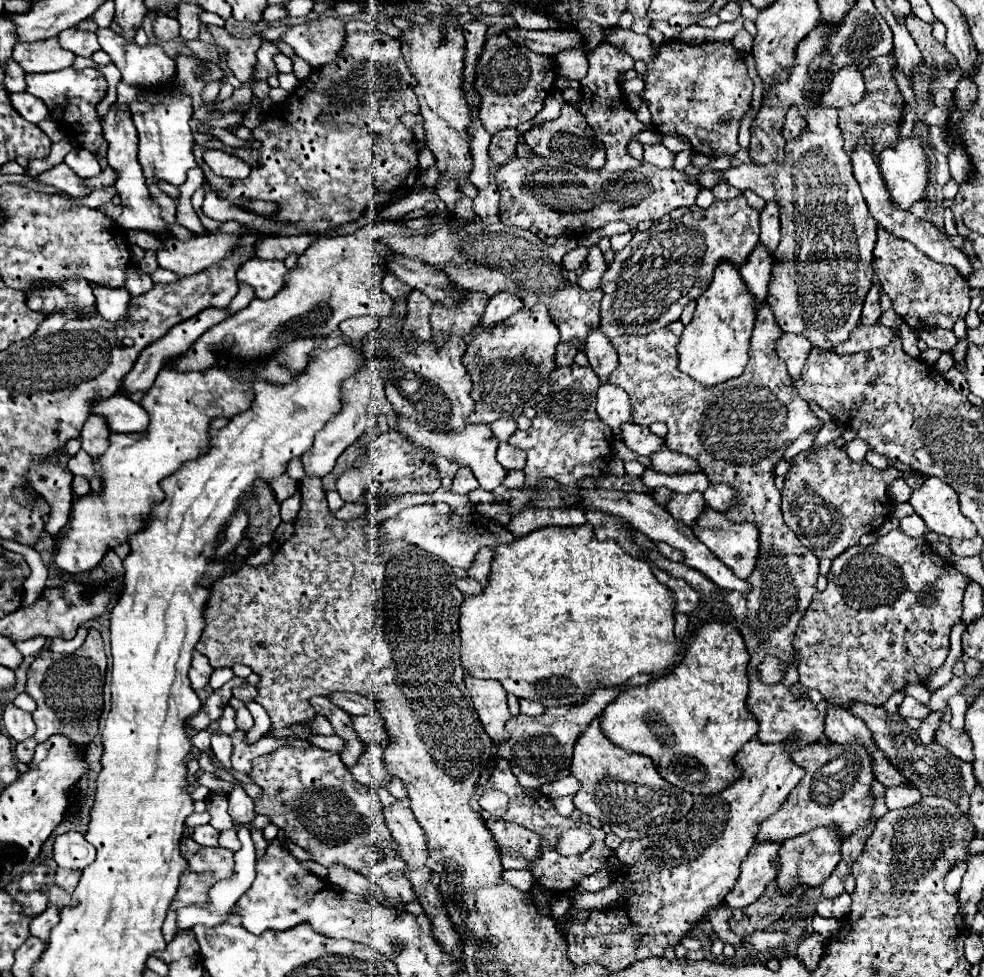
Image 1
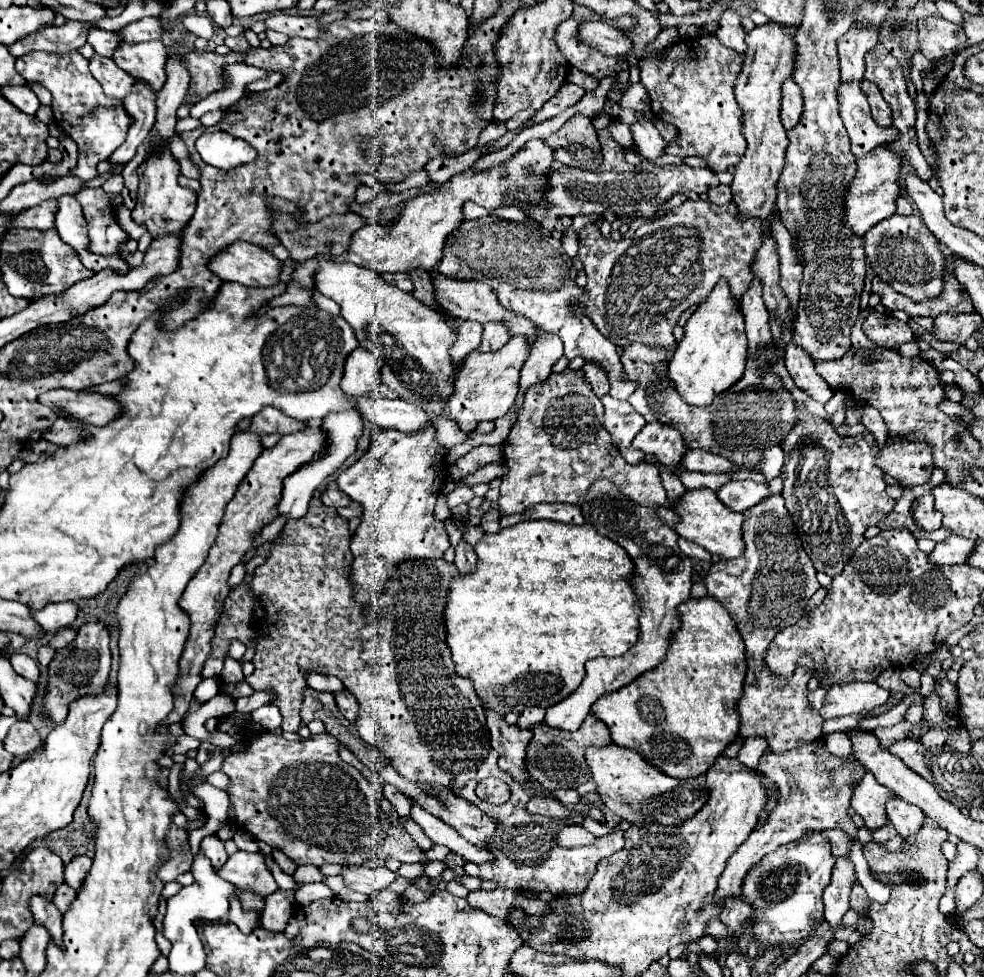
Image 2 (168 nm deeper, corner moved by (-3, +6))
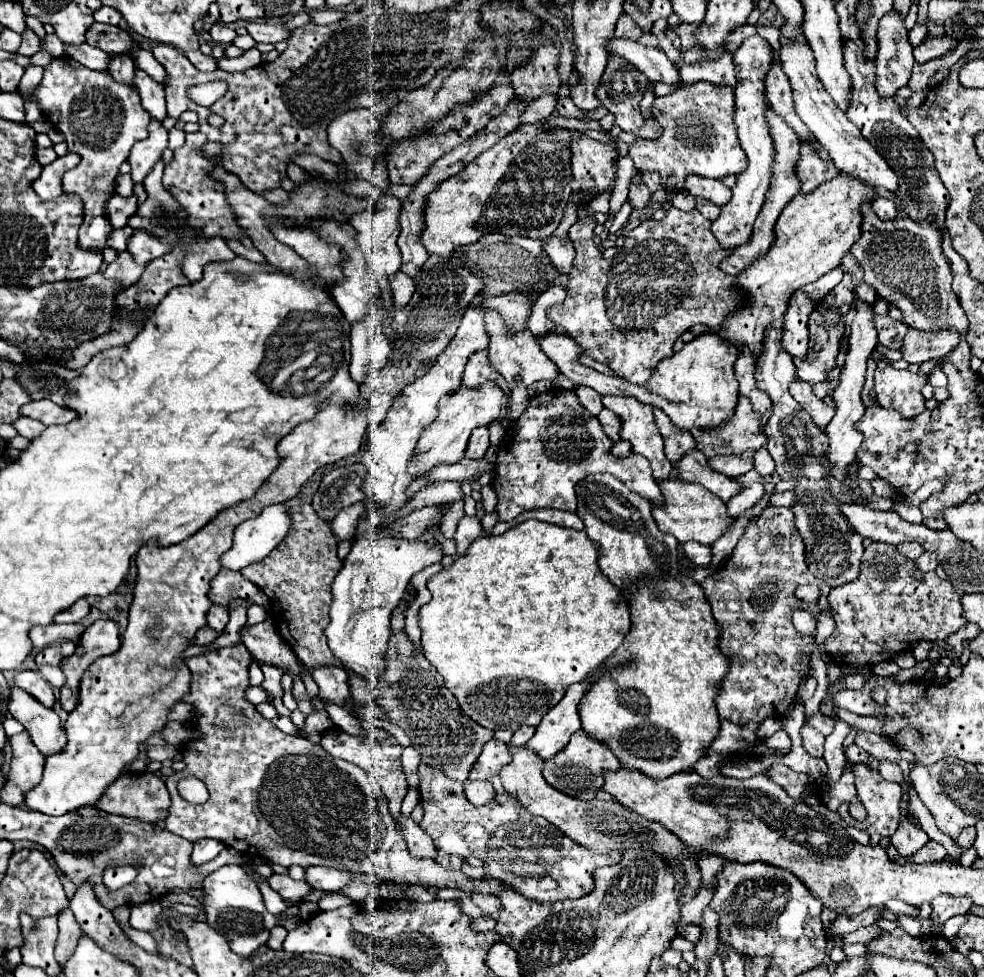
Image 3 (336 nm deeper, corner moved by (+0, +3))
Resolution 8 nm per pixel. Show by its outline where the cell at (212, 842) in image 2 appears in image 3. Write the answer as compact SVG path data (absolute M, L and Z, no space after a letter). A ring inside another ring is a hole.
M225 865L213 873L209 873L203 881L207 891L209 913L205 913L205 921L217 929L221 935L229 937L233 943L233 951L247 957L259 945L267 943L269 931L277 925L277 917L265 909L259 887L249 879L249 875L239 865Z

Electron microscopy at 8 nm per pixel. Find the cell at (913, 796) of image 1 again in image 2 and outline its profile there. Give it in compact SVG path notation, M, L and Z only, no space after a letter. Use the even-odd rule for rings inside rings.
M892 798L886 804L886 812L888 812L888 818L890 818L892 826L896 828L896 832L902 838L914 836L920 830L920 826L924 824L924 820L926 820L926 814L918 806L906 804L900 798Z

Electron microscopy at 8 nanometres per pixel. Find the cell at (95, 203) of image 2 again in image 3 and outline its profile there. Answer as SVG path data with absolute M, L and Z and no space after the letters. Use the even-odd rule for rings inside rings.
M109 195L105 201L105 217L111 223L113 229L123 229L127 225L127 219L137 211L137 199L131 197L119 197Z

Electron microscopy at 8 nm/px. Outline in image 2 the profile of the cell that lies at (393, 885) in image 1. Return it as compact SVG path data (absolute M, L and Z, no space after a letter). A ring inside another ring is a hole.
M346 866L340 876L344 878L344 884L356 892L362 892L366 896L384 890L390 882L398 878L396 872L382 868L366 868L366 866Z

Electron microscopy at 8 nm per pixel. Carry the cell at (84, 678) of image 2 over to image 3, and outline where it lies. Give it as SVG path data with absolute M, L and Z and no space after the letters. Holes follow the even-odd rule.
M95 621L79 637L75 653L61 661L61 671L65 673L65 685L59 689L61 709L71 713L77 705L77 685L83 671L99 657L111 655L119 649L119 631L113 621Z

